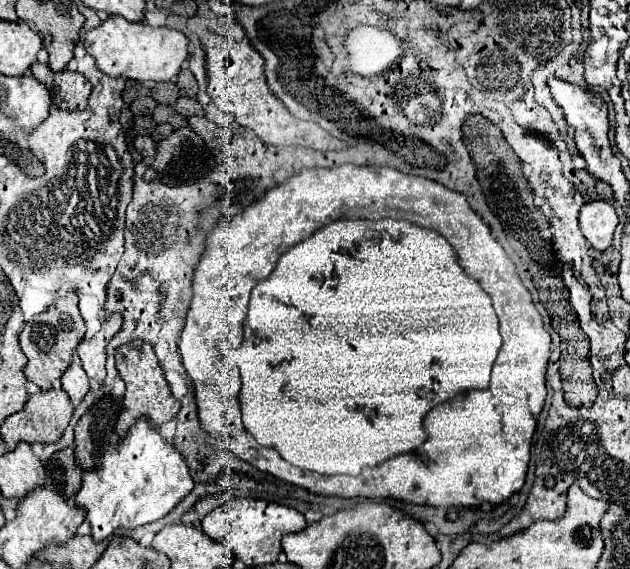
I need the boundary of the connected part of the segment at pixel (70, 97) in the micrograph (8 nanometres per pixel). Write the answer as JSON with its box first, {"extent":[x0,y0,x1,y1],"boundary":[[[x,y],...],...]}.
{"extent":[30,62,92,110],"boundary":[[[34,62],[30,70],[38,82],[48,86],[52,104],[56,104],[60,110],[84,110],[88,106],[92,84],[82,74],[70,70],[52,72],[46,64],[38,62]]]}

